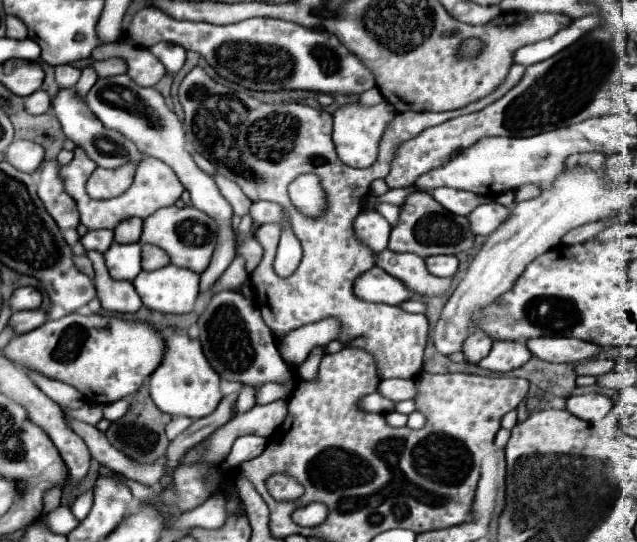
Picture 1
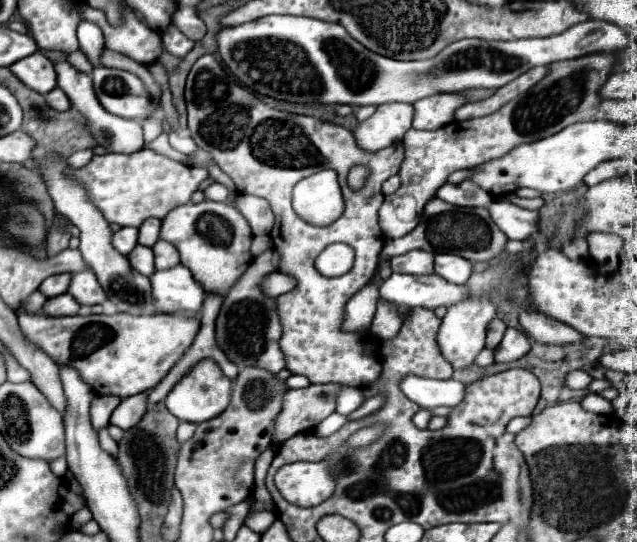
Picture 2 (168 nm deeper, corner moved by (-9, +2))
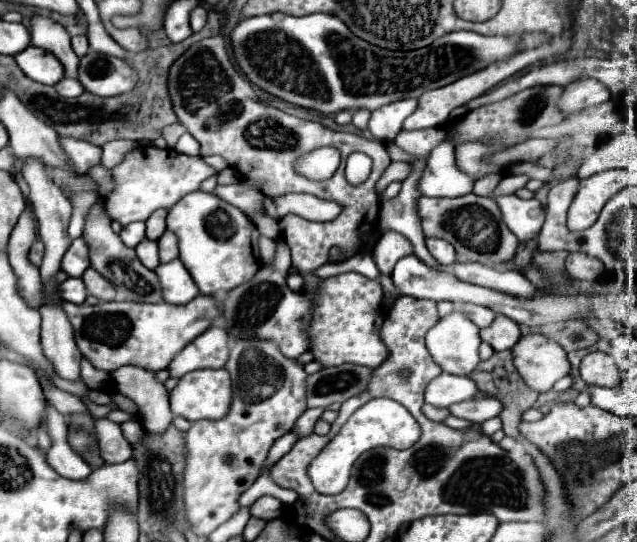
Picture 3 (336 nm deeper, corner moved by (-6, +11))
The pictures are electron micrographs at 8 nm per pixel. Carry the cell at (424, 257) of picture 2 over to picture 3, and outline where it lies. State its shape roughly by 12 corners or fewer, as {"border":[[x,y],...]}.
{"border":[[385,231],[371,257],[383,275],[391,275],[397,259],[413,253],[407,237]]}

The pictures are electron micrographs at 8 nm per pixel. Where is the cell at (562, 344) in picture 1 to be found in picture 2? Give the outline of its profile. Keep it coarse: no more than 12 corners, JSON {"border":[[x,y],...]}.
{"border":[[522,312],[524,332],[538,344],[564,346],[584,336],[540,312]]}

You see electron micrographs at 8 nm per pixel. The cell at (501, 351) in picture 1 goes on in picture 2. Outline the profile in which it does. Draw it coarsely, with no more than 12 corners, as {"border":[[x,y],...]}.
{"border":[[508,328],[494,350],[496,362],[514,362],[530,352],[524,332]]}

